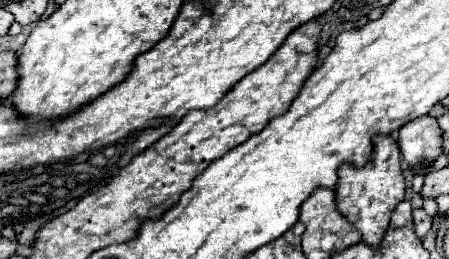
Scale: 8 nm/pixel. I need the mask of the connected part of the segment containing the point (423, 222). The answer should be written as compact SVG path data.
M423 208L413 210L413 220L415 220L415 232L417 232L419 238L423 238L433 226L433 218Z

